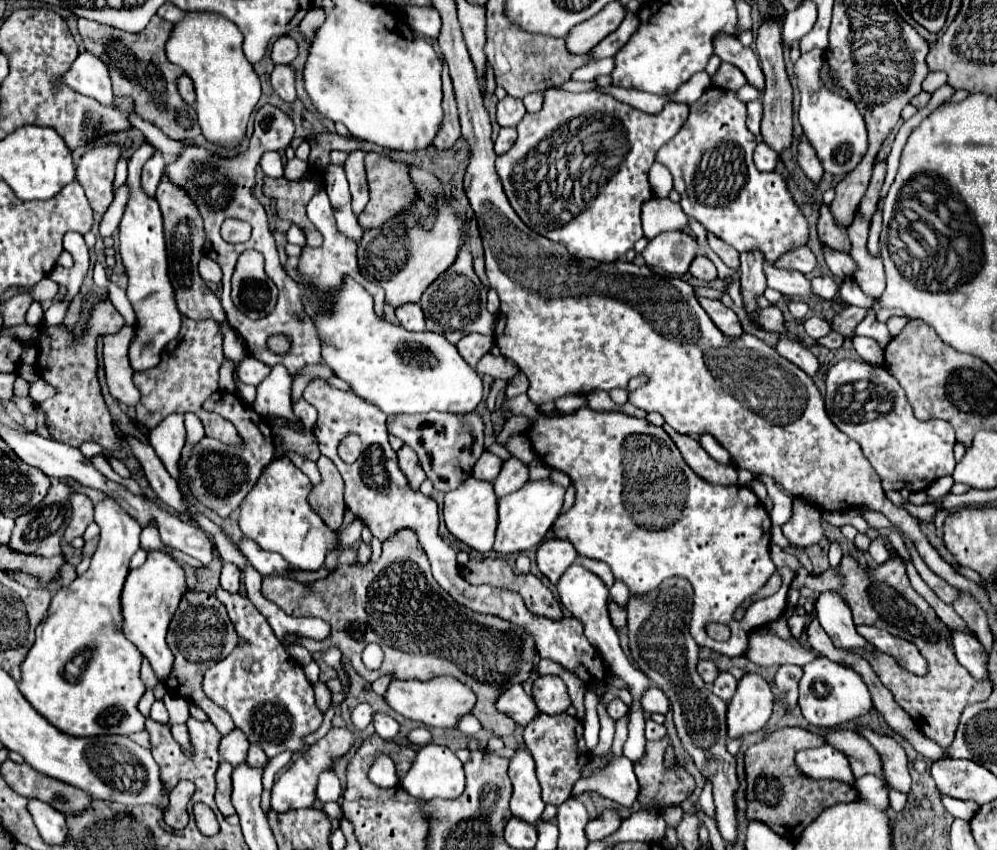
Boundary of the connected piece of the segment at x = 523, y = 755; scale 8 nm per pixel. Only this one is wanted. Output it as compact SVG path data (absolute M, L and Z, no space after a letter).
M516 750L508 766L508 776L514 788L510 800L512 814L530 824L538 824L538 818L544 812L544 802L540 798L540 784L534 772L534 760L528 750Z

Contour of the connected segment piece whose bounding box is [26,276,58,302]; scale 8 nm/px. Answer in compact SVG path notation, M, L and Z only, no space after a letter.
M46 276L46 278L42 278L36 286L26 288L26 290L30 290L30 294L34 296L34 300L46 302L46 300L52 300L52 298L58 294L58 284L52 282L52 280Z

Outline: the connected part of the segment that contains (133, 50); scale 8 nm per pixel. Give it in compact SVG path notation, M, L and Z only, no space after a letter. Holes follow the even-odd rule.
M154 16L150 20L150 24L146 26L146 30L142 30L138 34L128 34L128 32L122 32L122 30L116 30L110 26L102 26L98 22L90 22L84 18L78 20L78 30L84 40L86 50L92 52L94 56L102 58L102 62L110 70L114 94L134 98L136 114L140 118L148 120L150 124L158 126L168 138L194 140L200 134L200 126L196 122L196 110L192 106L184 104L184 100L180 98L178 88L176 88L176 80L180 78L180 74L184 74L184 70L180 66L174 66L172 62L168 62L168 58L164 54L164 44L170 38L172 26L174 24ZM180 118L186 118L186 126L180 124Z

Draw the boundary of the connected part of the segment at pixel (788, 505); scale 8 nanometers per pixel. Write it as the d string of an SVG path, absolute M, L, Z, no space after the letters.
M758 474L756 480L758 480L758 482L764 482L764 486L766 486L766 490L768 490L768 496L770 496L770 500L774 502L774 508L772 508L772 512L770 512L772 524L774 524L774 526L786 524L786 522L790 520L790 516L792 516L792 498L790 498L784 490L780 490L778 484L776 484L770 476Z

